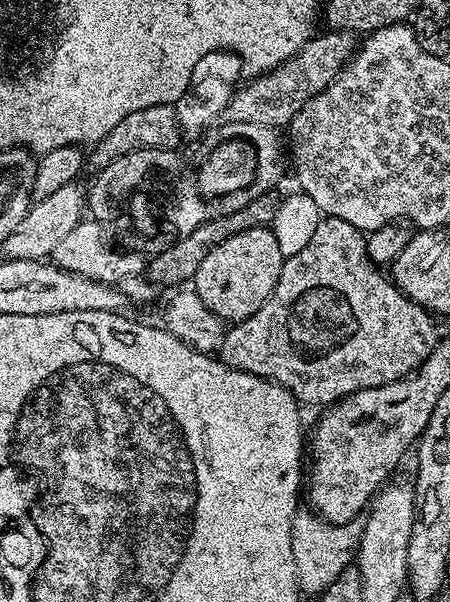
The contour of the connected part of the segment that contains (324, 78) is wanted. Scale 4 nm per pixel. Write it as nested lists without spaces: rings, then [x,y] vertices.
[[[346,30],[325,33],[313,37],[312,41],[307,42],[298,53],[287,58],[280,66],[275,66],[266,74],[255,75],[251,79],[253,82],[245,81],[242,88],[237,89],[229,100],[222,115],[223,121],[245,122],[269,128],[291,126],[297,112],[340,75],[340,71],[358,49],[355,33]]]

